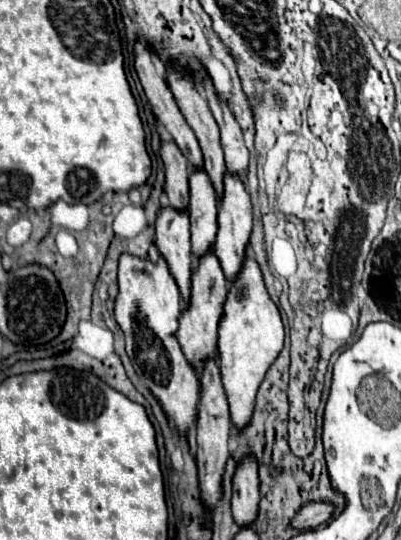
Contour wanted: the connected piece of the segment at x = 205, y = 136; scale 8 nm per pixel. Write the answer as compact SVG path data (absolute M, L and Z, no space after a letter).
M173 69L167 73L167 79L169 79L169 87L177 99L177 105L181 109L181 113L185 115L187 123L191 125L191 129L195 131L197 139L199 139L199 145L201 145L201 151L203 151L203 157L205 157L205 171L213 183L213 189L217 193L217 199L221 201L223 197L223 177L225 177L225 157L223 157L223 147L221 147L221 137L219 137L219 127L211 115L211 109L207 105L207 99L201 97L201 93L197 91L195 83L193 81L187 81L179 69Z

